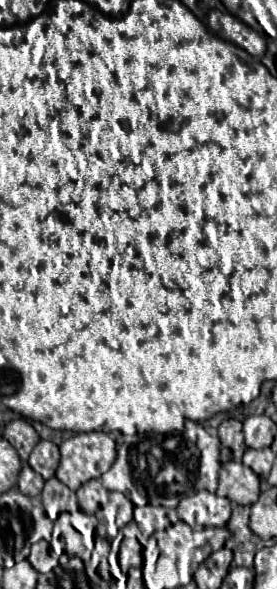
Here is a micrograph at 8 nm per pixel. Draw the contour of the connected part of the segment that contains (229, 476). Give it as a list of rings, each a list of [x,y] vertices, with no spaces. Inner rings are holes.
[[[229,461],[219,471],[217,493],[239,505],[251,505],[259,497],[259,475],[241,463]]]

